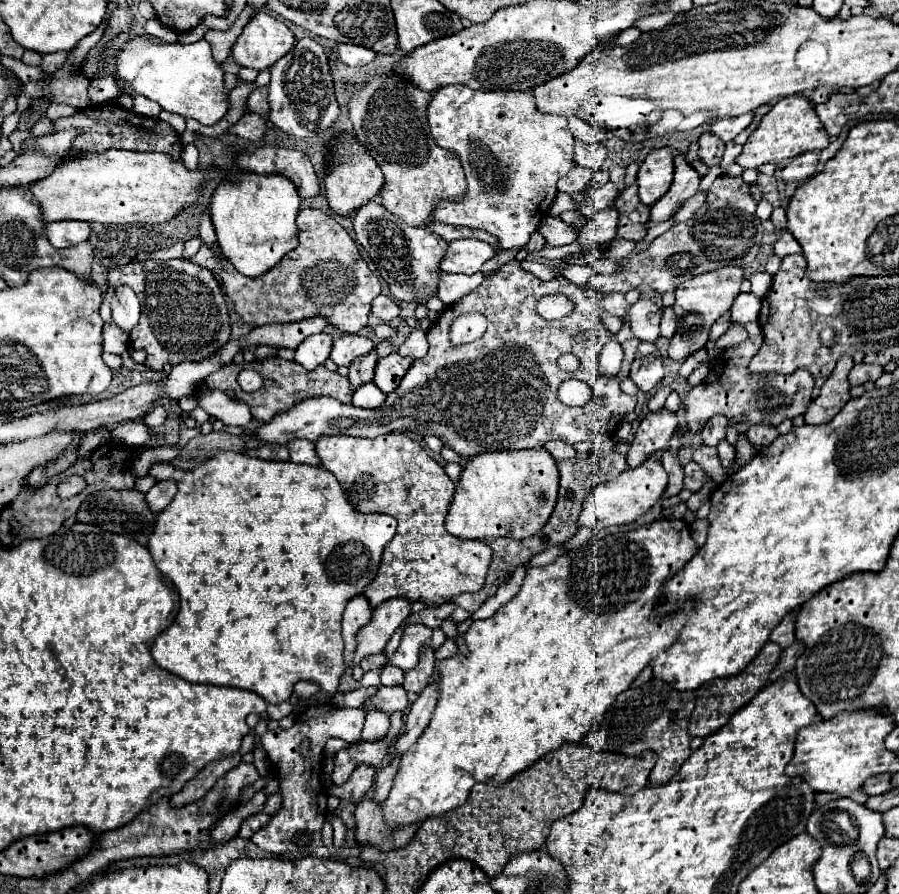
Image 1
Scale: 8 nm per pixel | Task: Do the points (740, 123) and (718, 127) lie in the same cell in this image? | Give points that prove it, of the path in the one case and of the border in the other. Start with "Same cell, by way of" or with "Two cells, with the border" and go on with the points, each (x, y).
Same cell, by way of (729, 127)

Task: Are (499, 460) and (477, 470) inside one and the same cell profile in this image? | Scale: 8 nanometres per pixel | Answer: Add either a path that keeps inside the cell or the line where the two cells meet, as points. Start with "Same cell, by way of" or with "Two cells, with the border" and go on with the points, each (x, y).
Same cell, by way of (489, 462)

